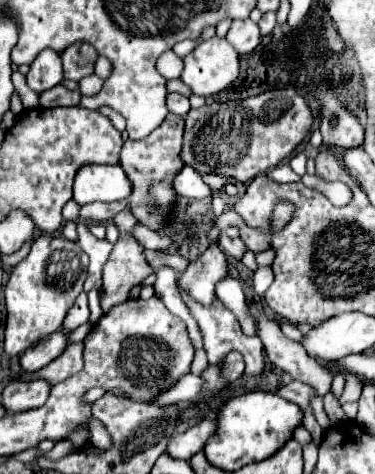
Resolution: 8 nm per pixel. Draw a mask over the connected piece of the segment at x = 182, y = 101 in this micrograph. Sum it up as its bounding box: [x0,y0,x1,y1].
[167,94,189,116]

